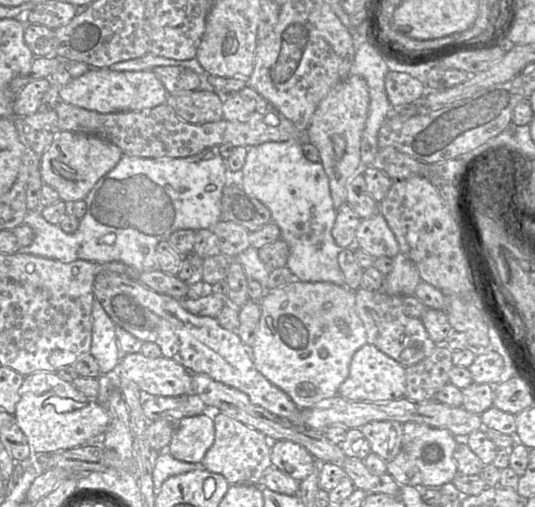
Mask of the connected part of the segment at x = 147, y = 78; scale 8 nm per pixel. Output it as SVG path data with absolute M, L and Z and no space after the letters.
M90 68L59 90L60 99L68 104L98 113L132 112L166 103L168 92L153 71L114 71Z

